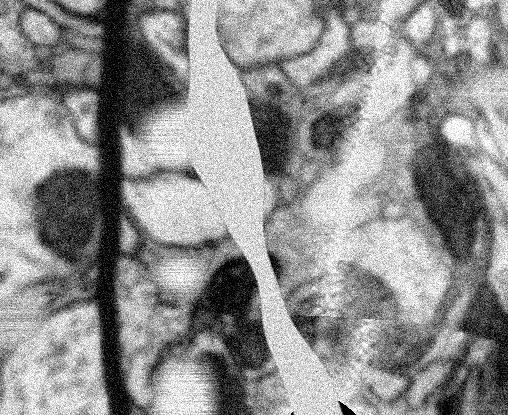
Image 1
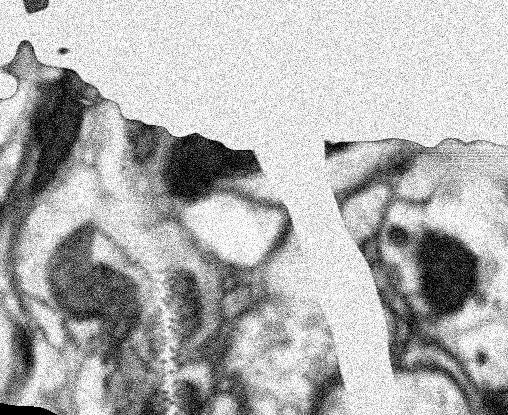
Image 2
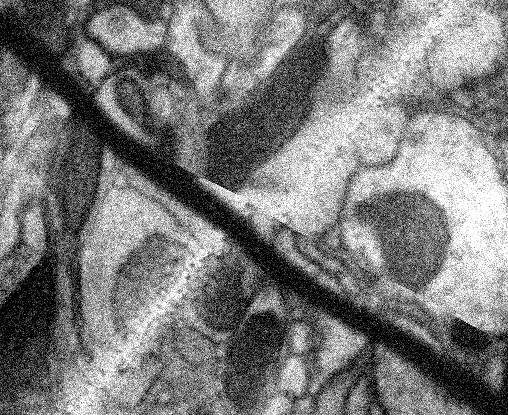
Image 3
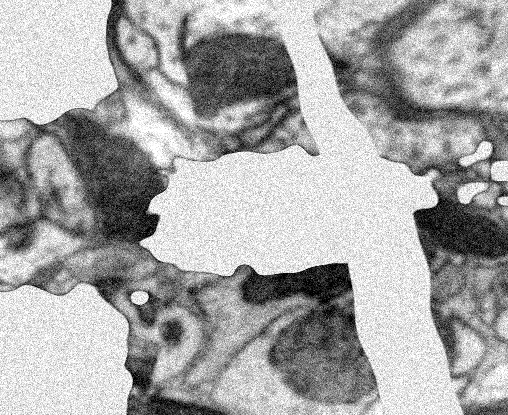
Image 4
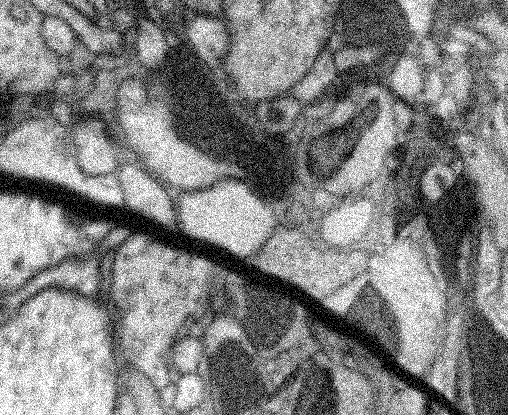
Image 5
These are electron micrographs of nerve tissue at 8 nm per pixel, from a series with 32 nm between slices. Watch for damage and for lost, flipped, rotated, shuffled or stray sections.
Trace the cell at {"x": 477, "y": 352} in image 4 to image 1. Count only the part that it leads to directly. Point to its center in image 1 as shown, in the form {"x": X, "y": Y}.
{"x": 386, "y": 385}

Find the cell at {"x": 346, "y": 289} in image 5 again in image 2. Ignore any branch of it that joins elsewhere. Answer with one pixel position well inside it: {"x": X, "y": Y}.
{"x": 79, "y": 197}

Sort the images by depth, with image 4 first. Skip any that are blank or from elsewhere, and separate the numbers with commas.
4, 3, 1, 2, 5

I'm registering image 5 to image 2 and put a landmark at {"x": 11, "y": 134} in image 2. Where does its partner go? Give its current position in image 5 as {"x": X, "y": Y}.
{"x": 494, "y": 234}

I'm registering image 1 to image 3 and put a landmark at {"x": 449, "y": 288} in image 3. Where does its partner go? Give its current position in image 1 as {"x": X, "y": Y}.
{"x": 29, "y": 258}

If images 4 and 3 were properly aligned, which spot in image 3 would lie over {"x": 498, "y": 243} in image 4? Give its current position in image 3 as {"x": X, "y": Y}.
{"x": 240, "y": 392}

